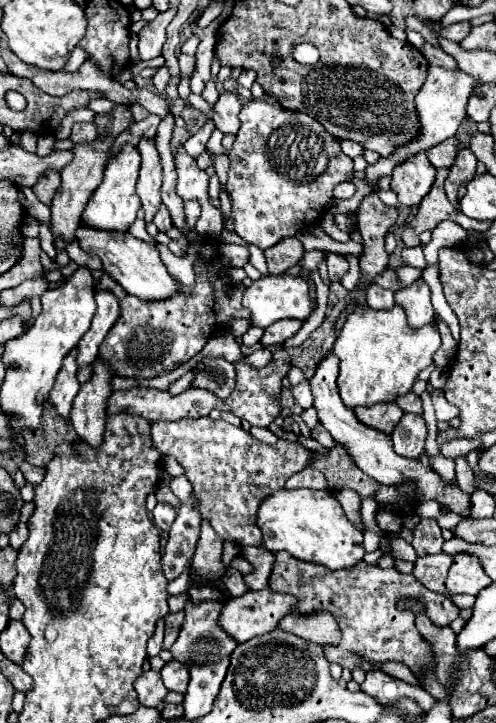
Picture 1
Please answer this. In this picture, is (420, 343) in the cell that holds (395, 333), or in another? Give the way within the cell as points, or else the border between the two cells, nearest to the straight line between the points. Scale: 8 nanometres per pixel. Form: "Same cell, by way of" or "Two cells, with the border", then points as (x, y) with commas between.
Same cell, by way of (408, 343)

